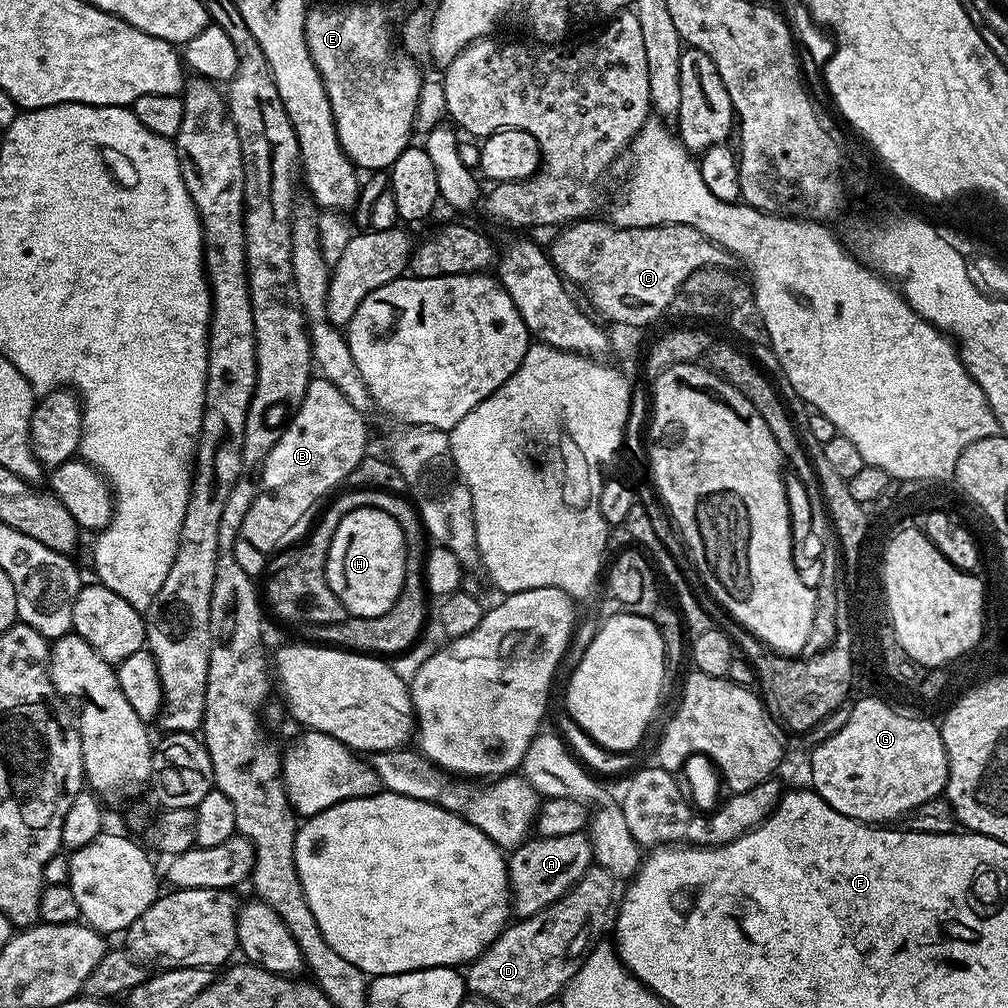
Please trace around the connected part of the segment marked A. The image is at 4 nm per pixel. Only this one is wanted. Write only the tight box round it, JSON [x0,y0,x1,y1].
[507,832,594,918]

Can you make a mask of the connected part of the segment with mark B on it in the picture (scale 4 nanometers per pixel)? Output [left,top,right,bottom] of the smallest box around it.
[240,378,369,554]

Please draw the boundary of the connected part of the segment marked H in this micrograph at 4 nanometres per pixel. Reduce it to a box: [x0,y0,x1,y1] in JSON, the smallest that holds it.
[326,508,405,618]

